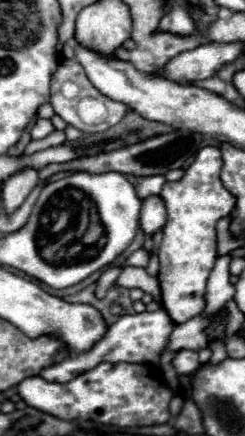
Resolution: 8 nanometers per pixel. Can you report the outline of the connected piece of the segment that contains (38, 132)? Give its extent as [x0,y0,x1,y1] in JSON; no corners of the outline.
[32,118,54,138]

